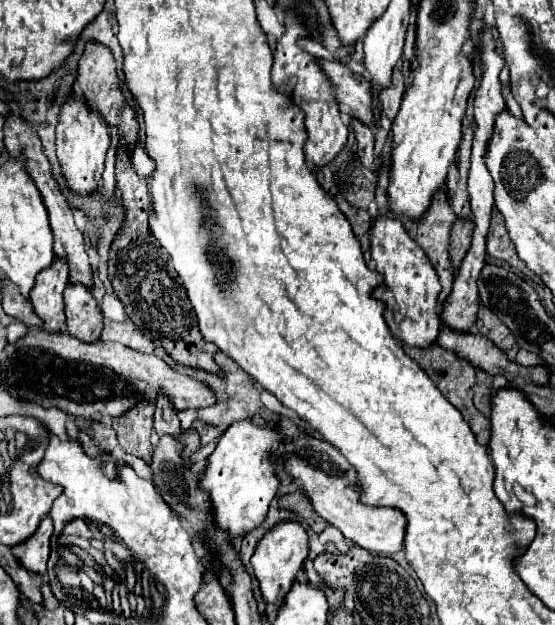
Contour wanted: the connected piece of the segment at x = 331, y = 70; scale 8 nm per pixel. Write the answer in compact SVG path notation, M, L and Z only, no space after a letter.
M320 59L320 65L328 73L332 85L336 87L340 111L372 127L376 123L372 109L372 85L362 75L350 71L346 65L338 61Z

